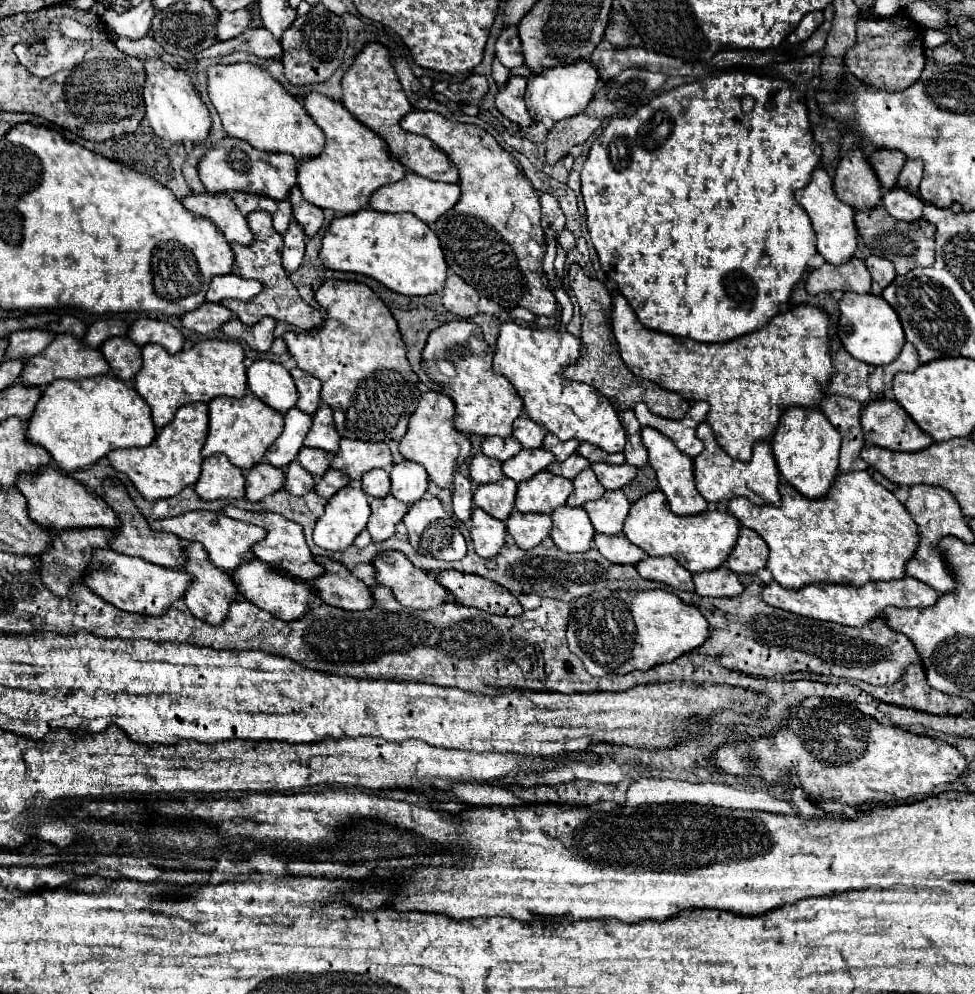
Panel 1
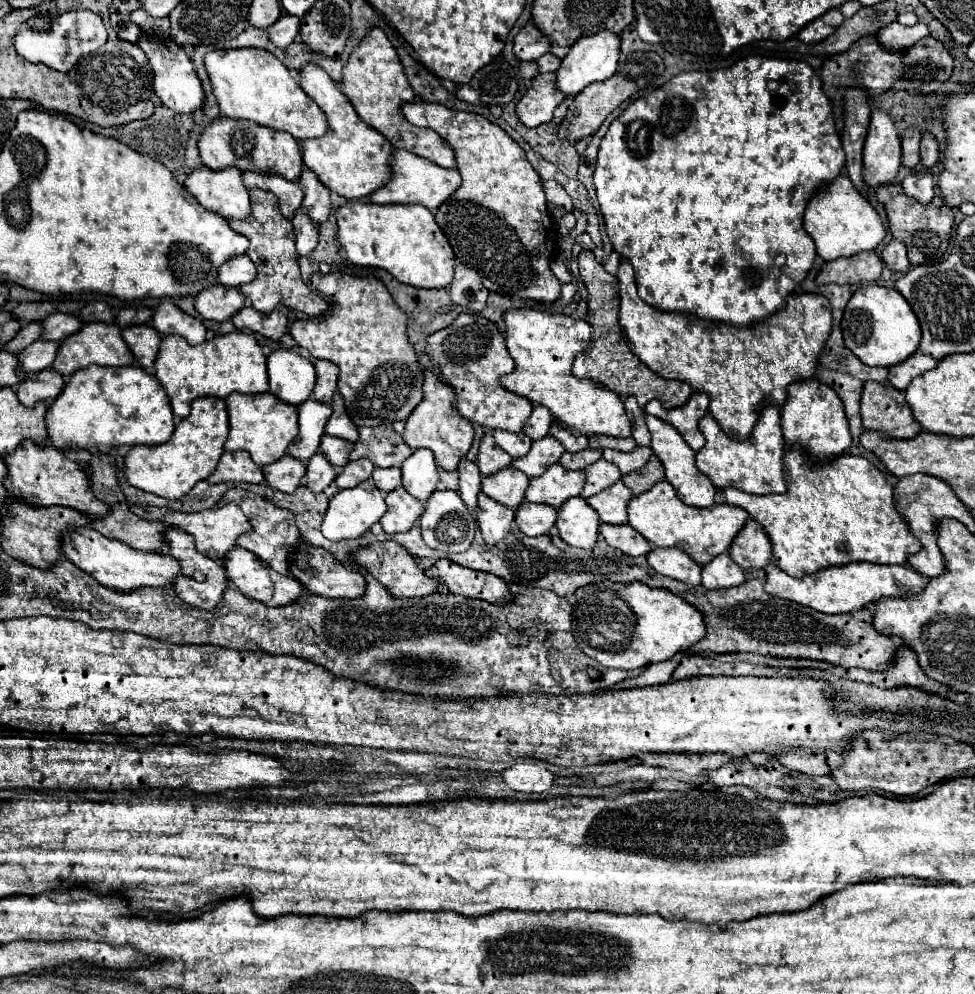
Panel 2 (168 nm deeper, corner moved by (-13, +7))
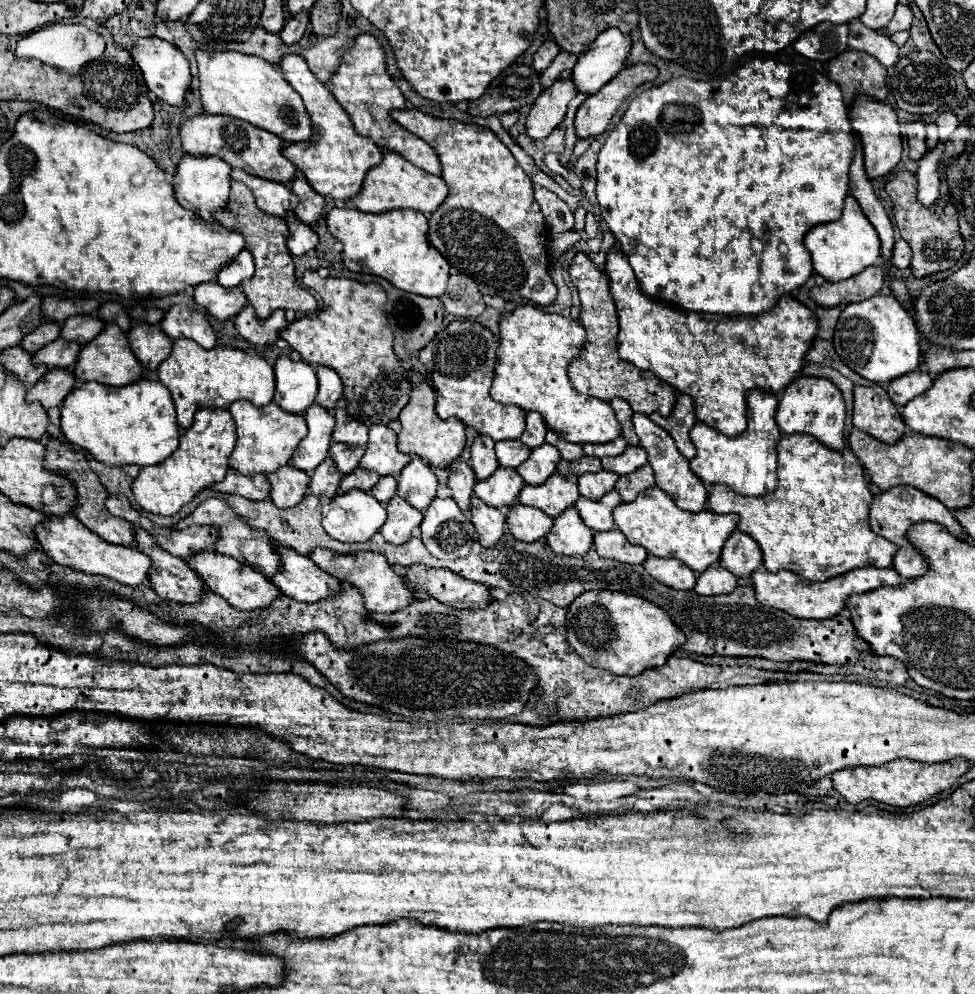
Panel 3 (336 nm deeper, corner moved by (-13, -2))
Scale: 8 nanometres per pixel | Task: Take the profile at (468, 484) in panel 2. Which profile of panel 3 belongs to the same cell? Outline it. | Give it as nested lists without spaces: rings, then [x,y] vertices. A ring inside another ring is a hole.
[[[456,460],[452,466],[450,466],[450,478],[448,478],[448,486],[452,490],[452,498],[456,500],[456,504],[468,512],[470,510],[470,498],[472,498],[472,488],[476,484],[476,476],[474,476],[474,470],[462,462],[462,460]]]

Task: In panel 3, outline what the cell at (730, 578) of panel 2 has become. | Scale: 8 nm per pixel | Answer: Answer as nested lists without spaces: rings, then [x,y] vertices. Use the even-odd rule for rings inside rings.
[[[712,564],[706,568],[702,574],[698,574],[694,592],[702,596],[712,596],[712,594],[728,594],[738,586],[738,580],[732,572],[722,568],[720,564]]]

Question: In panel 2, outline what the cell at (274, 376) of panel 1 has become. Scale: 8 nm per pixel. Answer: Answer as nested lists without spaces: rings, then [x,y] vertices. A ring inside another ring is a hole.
[[[276,349],[268,357],[270,393],[290,405],[304,403],[316,385],[316,369],[310,359],[290,349]]]

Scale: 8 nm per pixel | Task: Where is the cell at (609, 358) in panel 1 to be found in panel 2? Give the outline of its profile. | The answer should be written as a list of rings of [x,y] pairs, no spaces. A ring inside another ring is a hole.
[[[580,251],[578,267],[580,267],[580,277],[588,291],[588,317],[590,317],[588,323],[592,325],[594,333],[592,333],[586,353],[576,355],[572,373],[580,379],[590,379],[590,381],[602,383],[604,387],[612,389],[620,397],[634,395],[640,407],[644,407],[652,399],[658,399],[668,409],[684,405],[688,401],[688,397],[692,395],[692,387],[684,381],[658,377],[628,349],[628,345],[620,333],[620,327],[618,327],[618,307],[620,307],[618,279],[604,271],[604,267],[594,259],[592,251]]]

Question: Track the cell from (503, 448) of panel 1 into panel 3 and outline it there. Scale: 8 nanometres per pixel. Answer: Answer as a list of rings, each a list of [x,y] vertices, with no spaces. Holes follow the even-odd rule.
[[[520,440],[496,442],[496,458],[504,468],[518,468],[530,456],[530,448]]]

